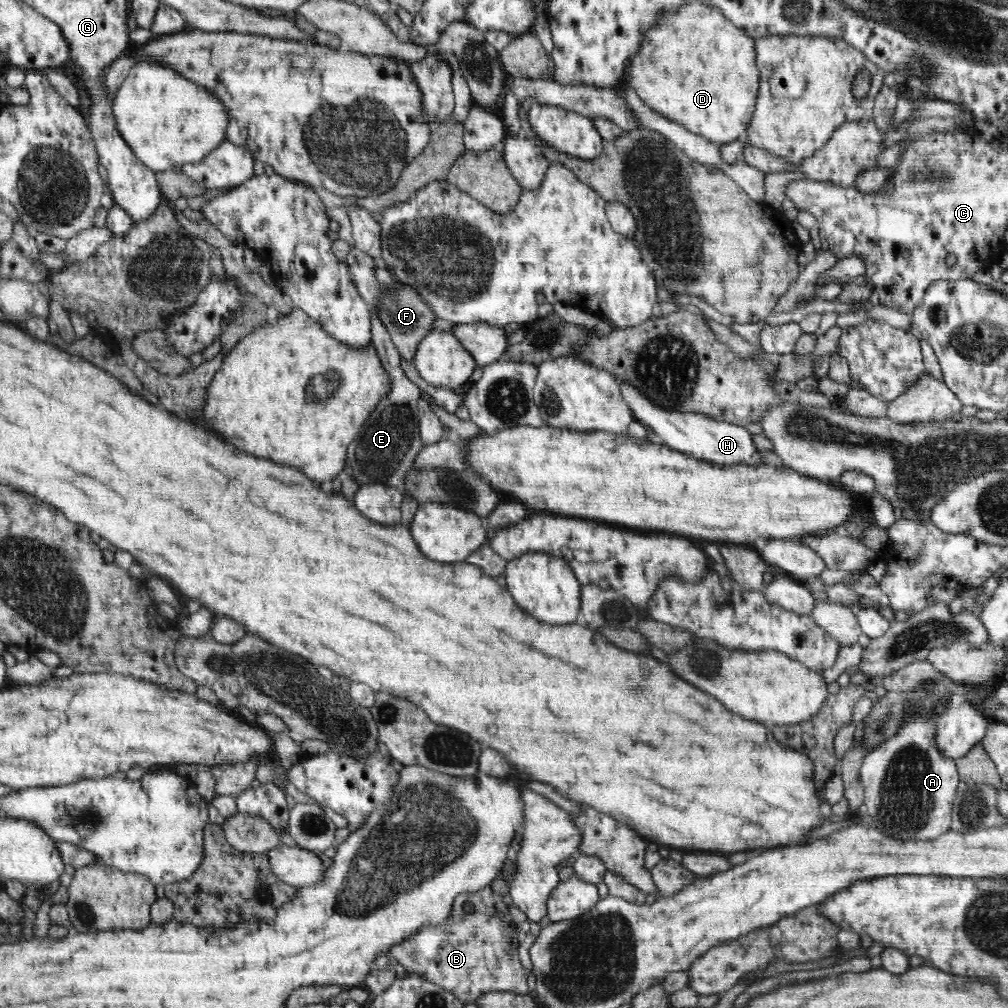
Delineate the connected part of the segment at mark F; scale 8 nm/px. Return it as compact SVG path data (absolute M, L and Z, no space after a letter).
M357 248L351 249L345 260L350 260L350 268L354 270L358 282L362 282L364 286L368 282L370 316L372 313L378 315L378 320L386 325L388 333L390 333L390 339L394 341L400 356L413 365L416 345L419 345L426 334L434 331L432 324L437 319L435 318L435 312L423 301L419 292L415 292L411 286L406 286L393 277L393 274L387 269L386 261L381 256L376 256L376 260L374 260L376 276L374 276L374 272L370 272L370 264L372 264L370 258L366 254L358 252Z

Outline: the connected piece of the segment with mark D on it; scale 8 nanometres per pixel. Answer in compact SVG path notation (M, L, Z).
M691 1L678 10L663 12L663 16L640 42L626 68L625 84L630 86L644 105L668 120L683 126L719 145L736 141L746 132L752 119L760 82L756 62L755 40L726 18L720 9Z

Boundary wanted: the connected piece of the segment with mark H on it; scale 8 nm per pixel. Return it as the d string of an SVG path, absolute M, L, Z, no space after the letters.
M626 379L618 381L622 398L633 412L635 420L646 426L659 443L716 466L742 466L742 464L762 466L762 464L765 464L762 462L760 451L756 449L753 436L747 428L716 420L705 414L662 409L650 402L646 395L642 395L640 390L636 389Z

